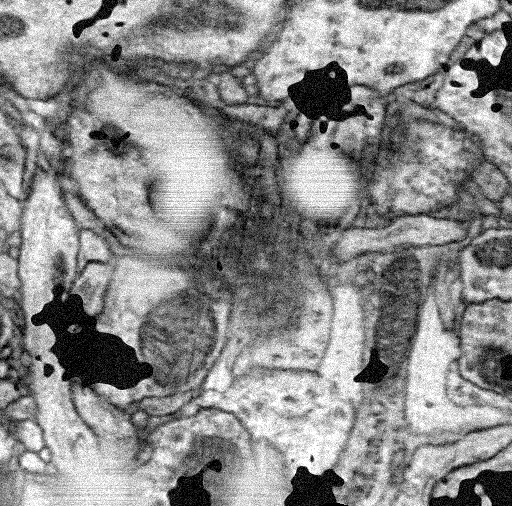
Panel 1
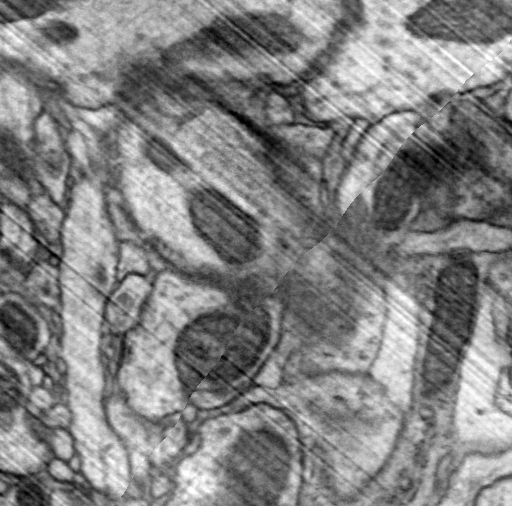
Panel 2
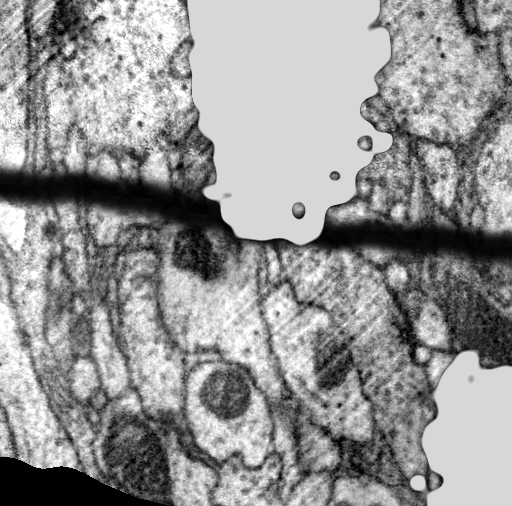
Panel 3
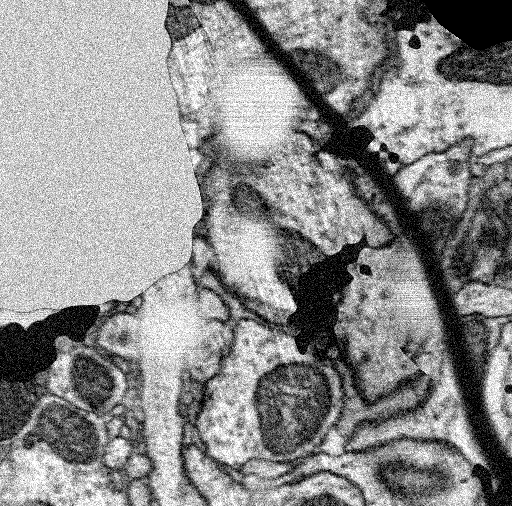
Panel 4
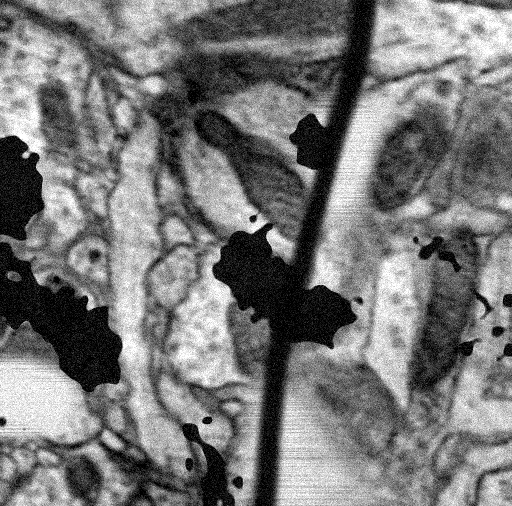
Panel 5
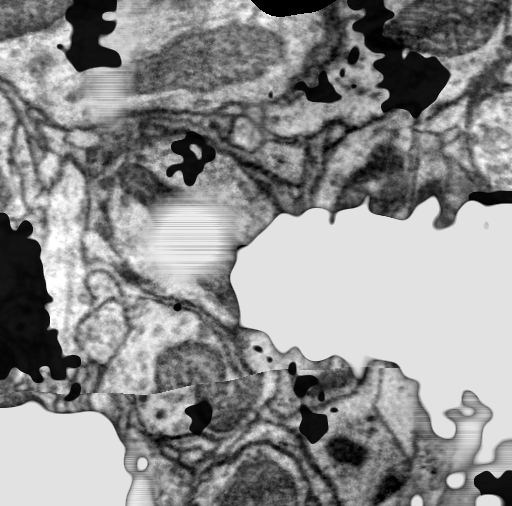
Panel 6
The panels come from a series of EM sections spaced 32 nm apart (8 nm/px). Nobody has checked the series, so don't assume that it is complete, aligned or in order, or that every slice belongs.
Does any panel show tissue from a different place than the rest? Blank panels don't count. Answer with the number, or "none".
3

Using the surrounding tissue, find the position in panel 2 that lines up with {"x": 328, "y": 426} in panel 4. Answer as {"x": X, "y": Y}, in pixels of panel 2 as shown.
{"x": 265, "y": 358}

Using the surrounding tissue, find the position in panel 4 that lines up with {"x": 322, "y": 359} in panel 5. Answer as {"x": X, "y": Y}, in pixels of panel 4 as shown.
{"x": 405, "y": 439}

